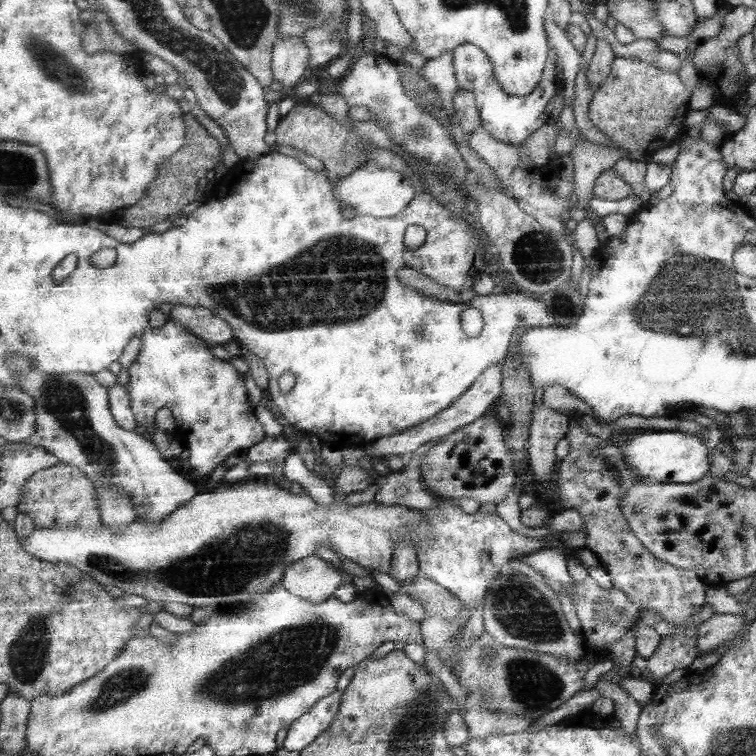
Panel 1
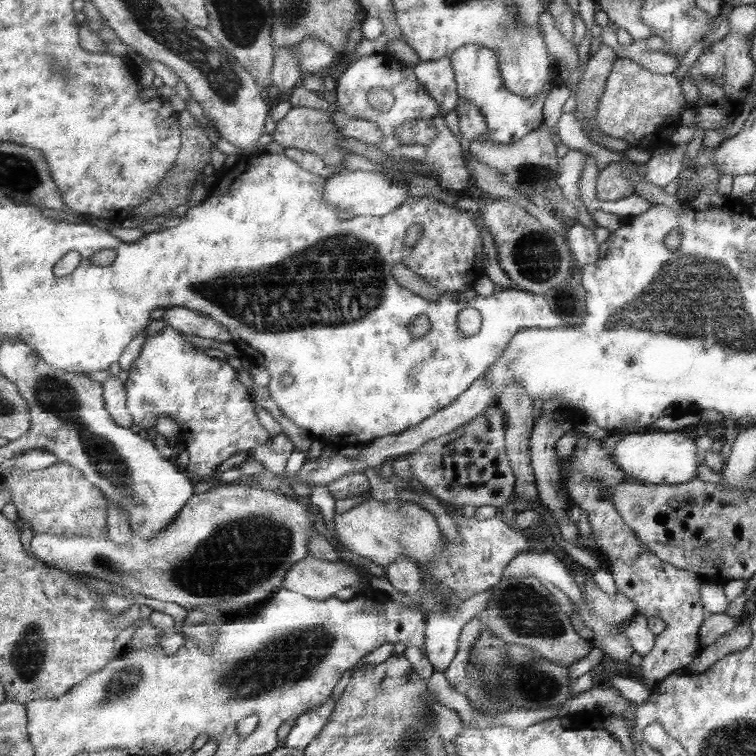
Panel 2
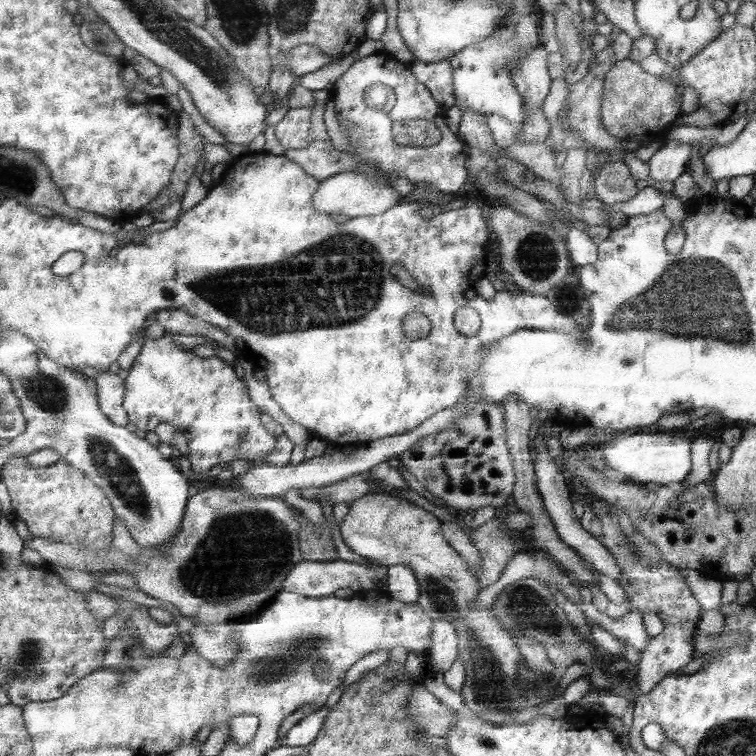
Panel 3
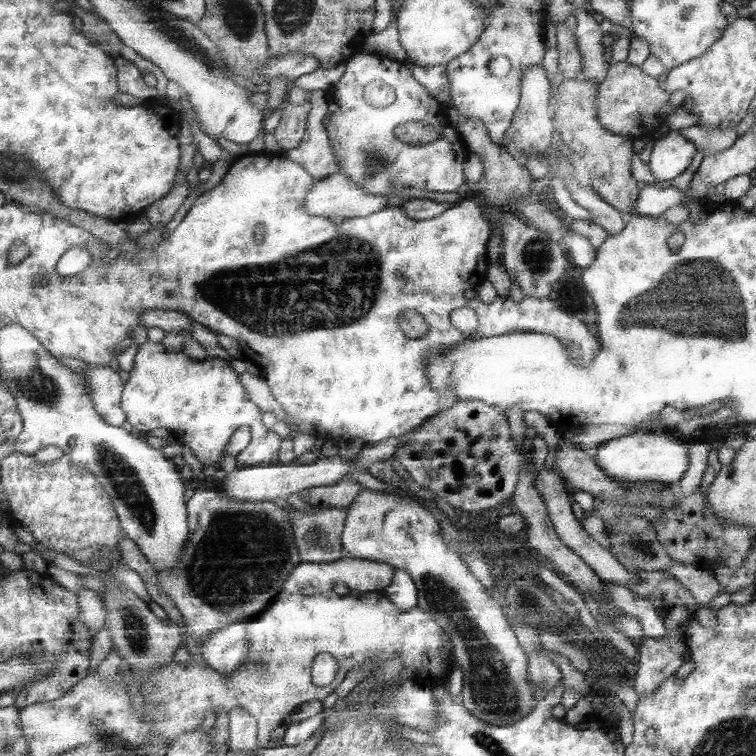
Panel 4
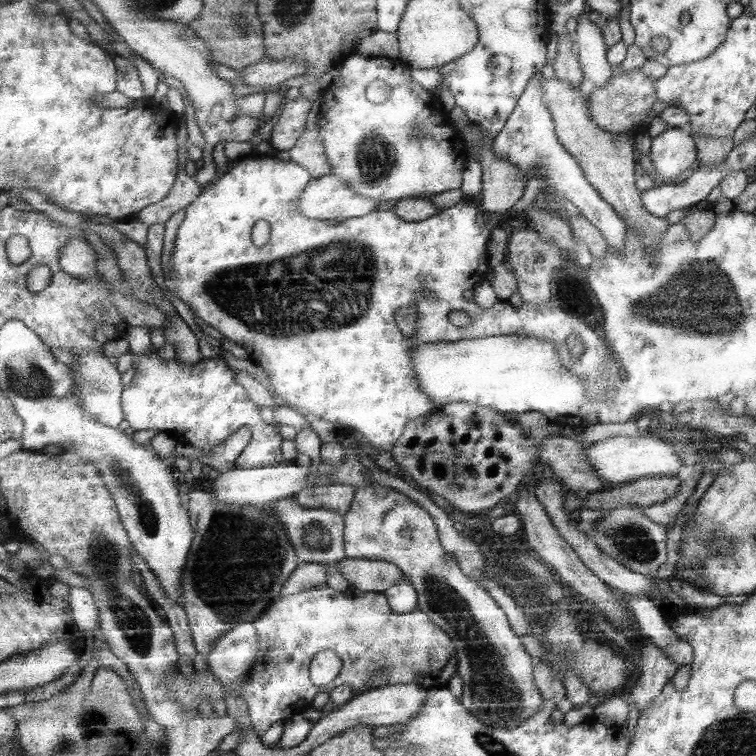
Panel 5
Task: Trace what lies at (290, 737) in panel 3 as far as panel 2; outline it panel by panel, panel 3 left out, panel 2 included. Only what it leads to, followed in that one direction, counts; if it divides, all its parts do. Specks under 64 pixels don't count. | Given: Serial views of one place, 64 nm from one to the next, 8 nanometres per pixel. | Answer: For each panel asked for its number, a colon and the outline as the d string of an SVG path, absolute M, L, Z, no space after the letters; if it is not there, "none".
2: M331 698L327 704L321 704L311 712L305 712L303 716L299 716L295 726L289 730L285 748L297 748L297 750L309 748L309 744L313 744L329 724L335 708L337 708L337 700Z

